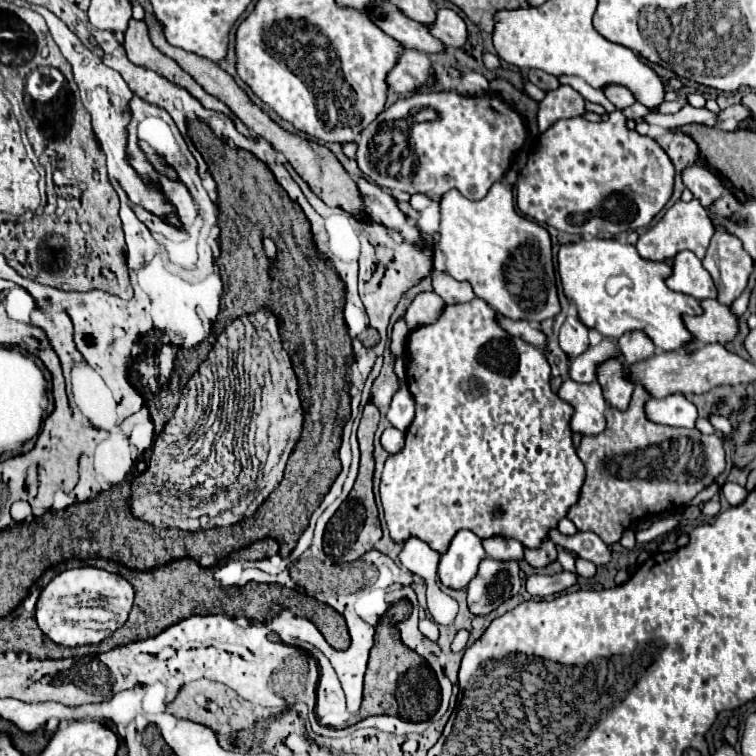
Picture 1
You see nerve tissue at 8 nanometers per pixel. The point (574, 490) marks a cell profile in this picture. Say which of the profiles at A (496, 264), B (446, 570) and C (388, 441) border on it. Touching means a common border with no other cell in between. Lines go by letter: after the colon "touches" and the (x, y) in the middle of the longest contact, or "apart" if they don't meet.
A: touches (486, 303)
B: touches (456, 534)
C: touches (401, 447)

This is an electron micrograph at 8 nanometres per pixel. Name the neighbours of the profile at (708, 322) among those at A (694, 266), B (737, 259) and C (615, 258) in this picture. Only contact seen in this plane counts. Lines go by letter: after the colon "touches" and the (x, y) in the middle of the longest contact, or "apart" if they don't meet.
A: touches (708, 298)
B: touches (722, 303)
C: touches (692, 315)

